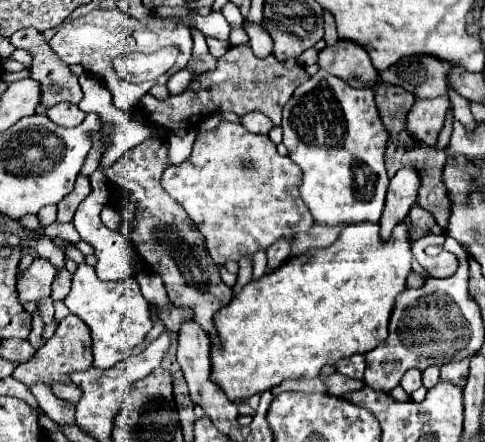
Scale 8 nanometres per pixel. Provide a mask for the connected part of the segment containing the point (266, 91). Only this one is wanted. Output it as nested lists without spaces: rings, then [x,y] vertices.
[[[237,45],[231,47],[223,57],[217,59],[217,69],[203,73],[211,75],[211,87],[205,87],[199,83],[199,87],[183,91],[181,95],[167,97],[163,101],[143,95],[139,101],[139,109],[143,115],[147,115],[153,123],[163,125],[169,131],[181,129],[181,127],[191,127],[191,119],[215,113],[215,111],[233,111],[239,117],[251,113],[251,111],[261,111],[265,113],[275,125],[281,123],[281,109],[285,103],[291,99],[293,91],[309,79],[305,67],[297,59],[287,59],[279,61],[275,55],[267,55],[263,59],[255,57],[251,53],[249,45]]]

